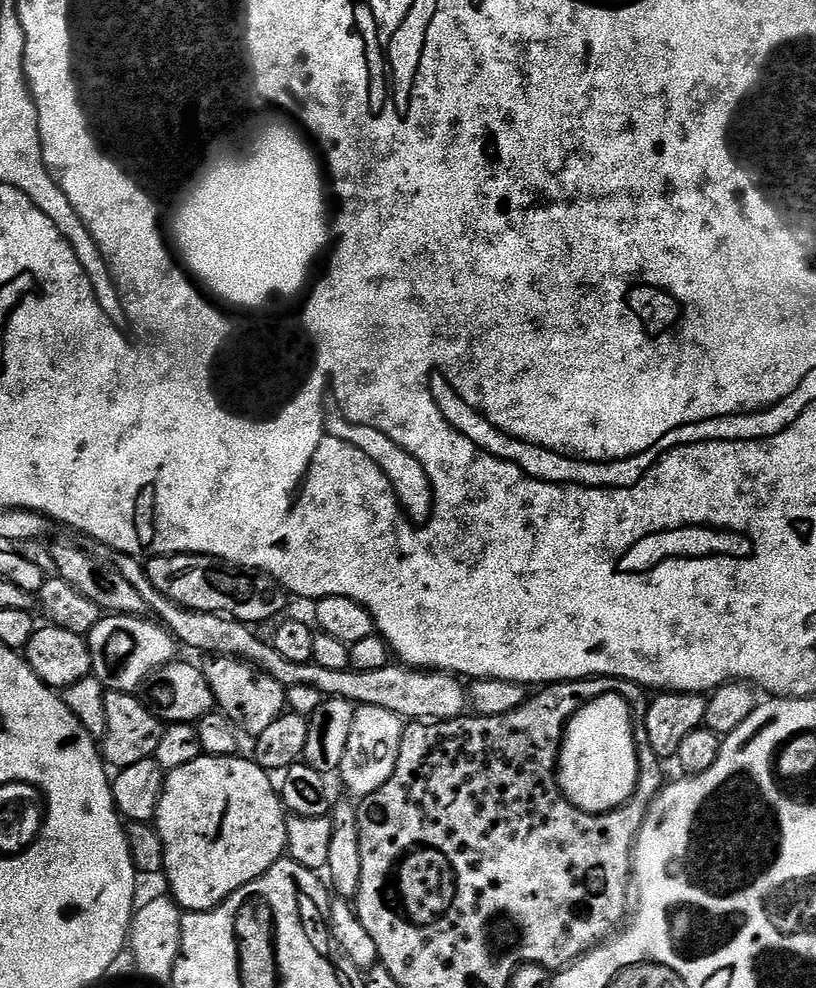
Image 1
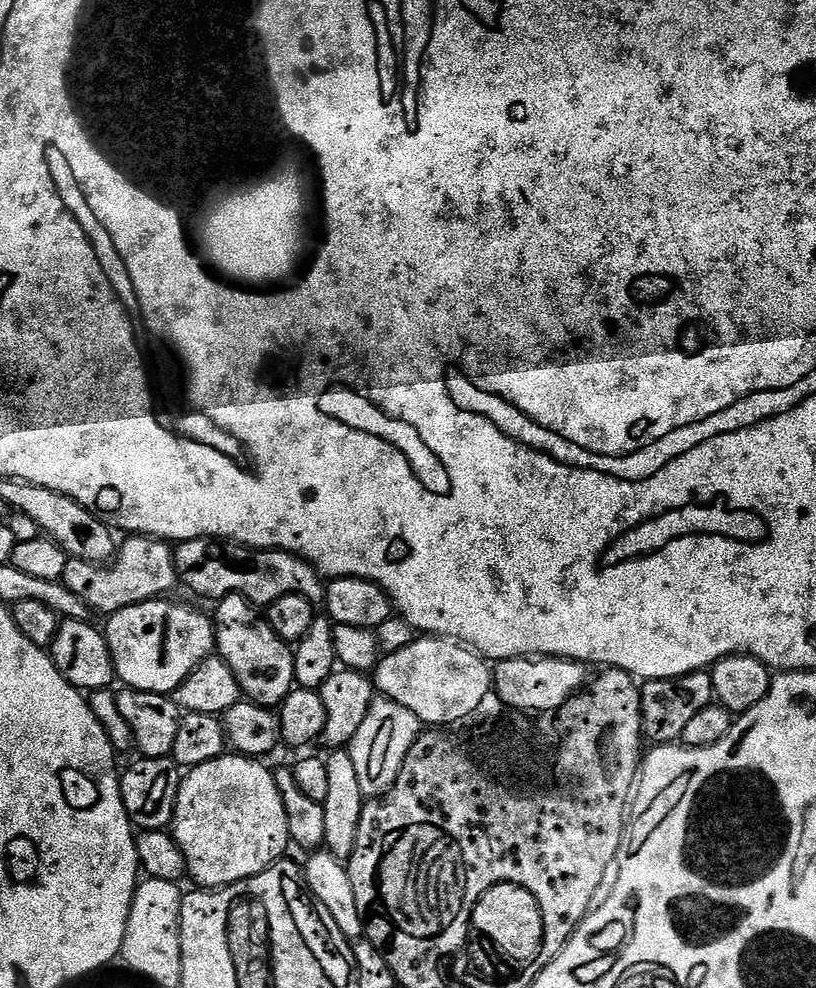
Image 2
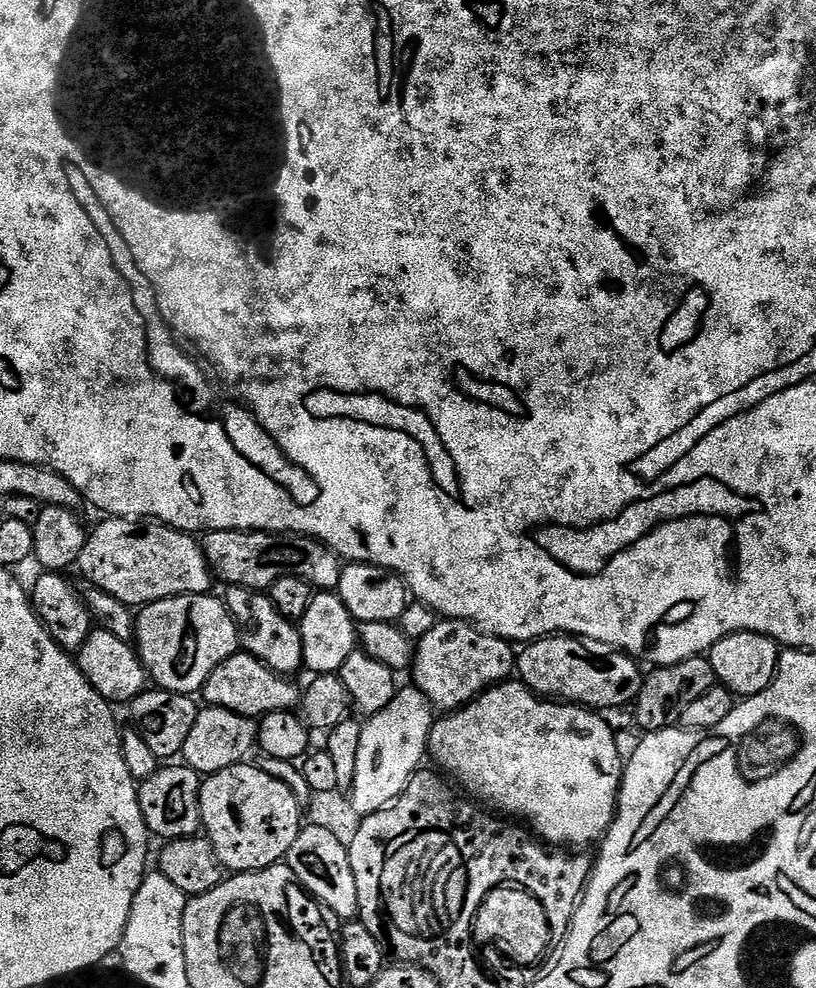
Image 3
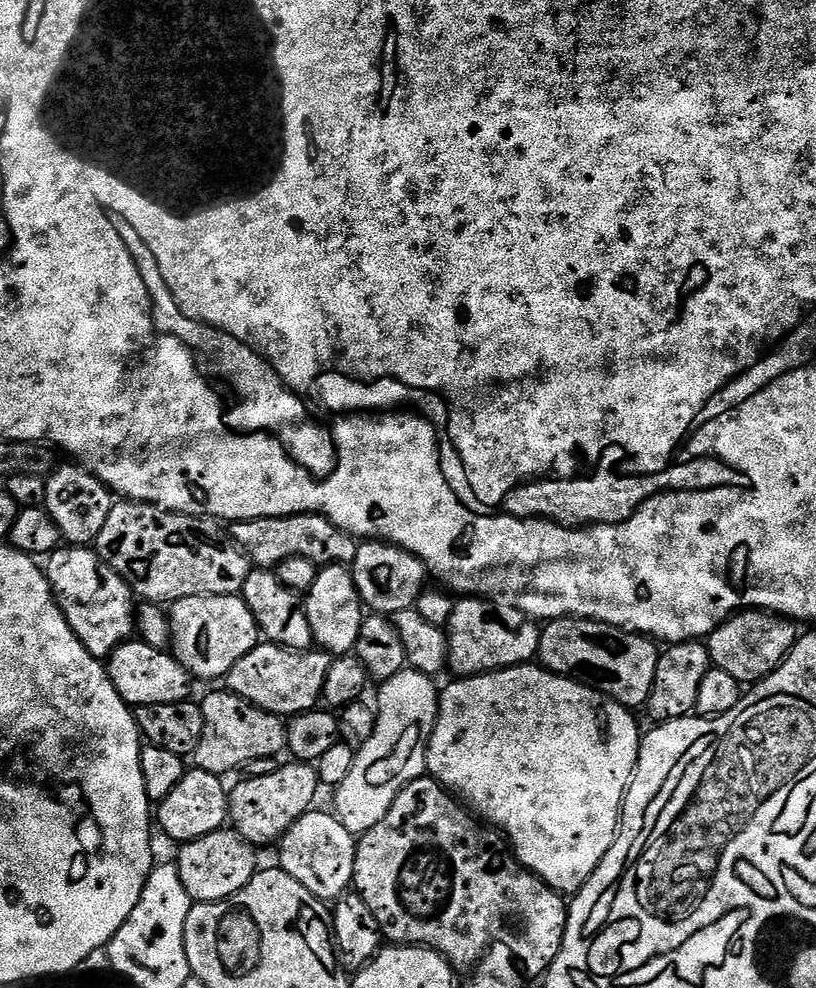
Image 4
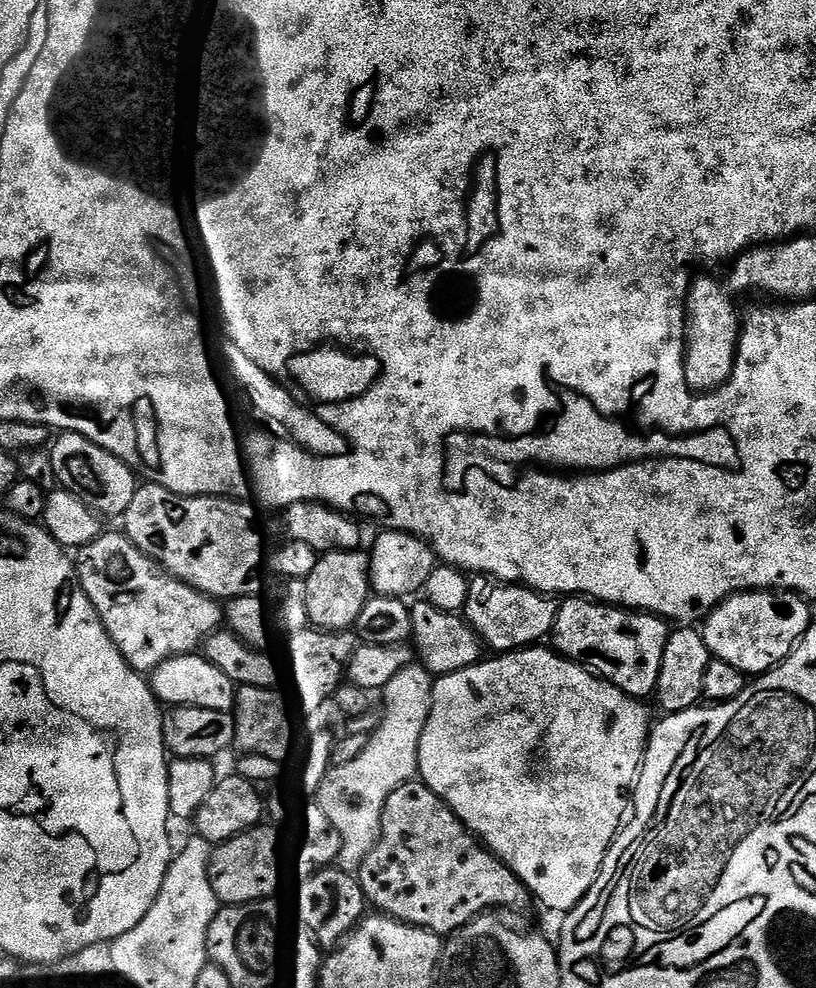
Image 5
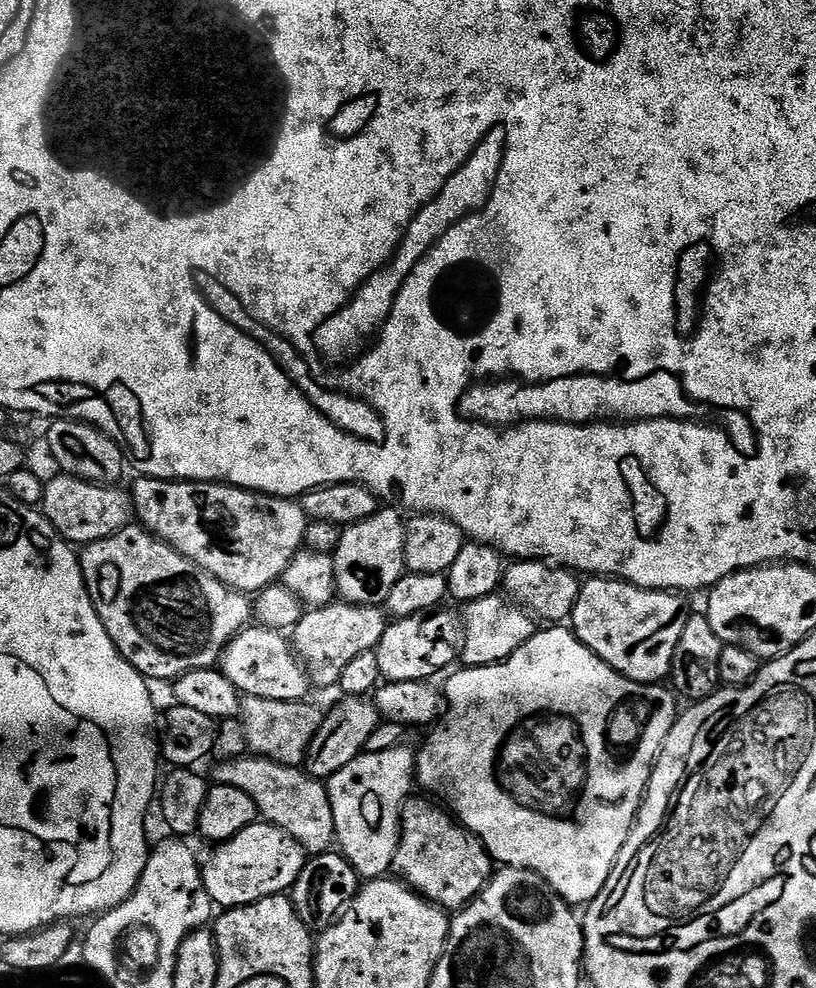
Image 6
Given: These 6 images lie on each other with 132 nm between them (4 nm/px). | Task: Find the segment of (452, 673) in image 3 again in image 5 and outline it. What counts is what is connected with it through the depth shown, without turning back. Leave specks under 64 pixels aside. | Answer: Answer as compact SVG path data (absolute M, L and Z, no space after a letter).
M489 579L481 588L480 585L473 587L471 595L468 596L466 619L476 629L483 643L493 648L493 653L503 654L519 652L521 648L531 648L547 641L552 635L557 609L557 601L545 593L536 592L524 584L507 584L504 580Z

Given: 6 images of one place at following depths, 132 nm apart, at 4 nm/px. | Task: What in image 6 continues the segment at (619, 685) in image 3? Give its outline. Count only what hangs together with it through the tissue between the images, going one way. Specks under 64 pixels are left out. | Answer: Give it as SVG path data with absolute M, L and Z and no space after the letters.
M597 576L581 583L570 627L615 672L639 684L660 684L672 675L674 654L690 615L687 595L639 588L628 580Z

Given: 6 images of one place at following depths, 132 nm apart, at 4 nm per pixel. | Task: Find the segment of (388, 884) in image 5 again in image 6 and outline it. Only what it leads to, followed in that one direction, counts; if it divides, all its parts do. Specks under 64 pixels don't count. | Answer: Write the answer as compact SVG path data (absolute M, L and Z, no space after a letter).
M428 800L404 801L400 812L400 845L394 854L392 872L430 903L445 910L459 910L476 899L492 881L494 861L474 833L453 819L439 803Z

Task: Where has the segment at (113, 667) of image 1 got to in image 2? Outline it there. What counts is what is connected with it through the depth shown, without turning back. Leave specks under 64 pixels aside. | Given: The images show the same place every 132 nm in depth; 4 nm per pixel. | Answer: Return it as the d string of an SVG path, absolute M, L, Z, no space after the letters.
M168 598L147 600L134 606L126 606L113 616L107 617L106 635L112 661L116 667L116 680L121 685L137 688L143 692L175 693L178 685L196 669L198 665L213 655L216 647L214 624L200 612L187 608L184 604L171 604Z

